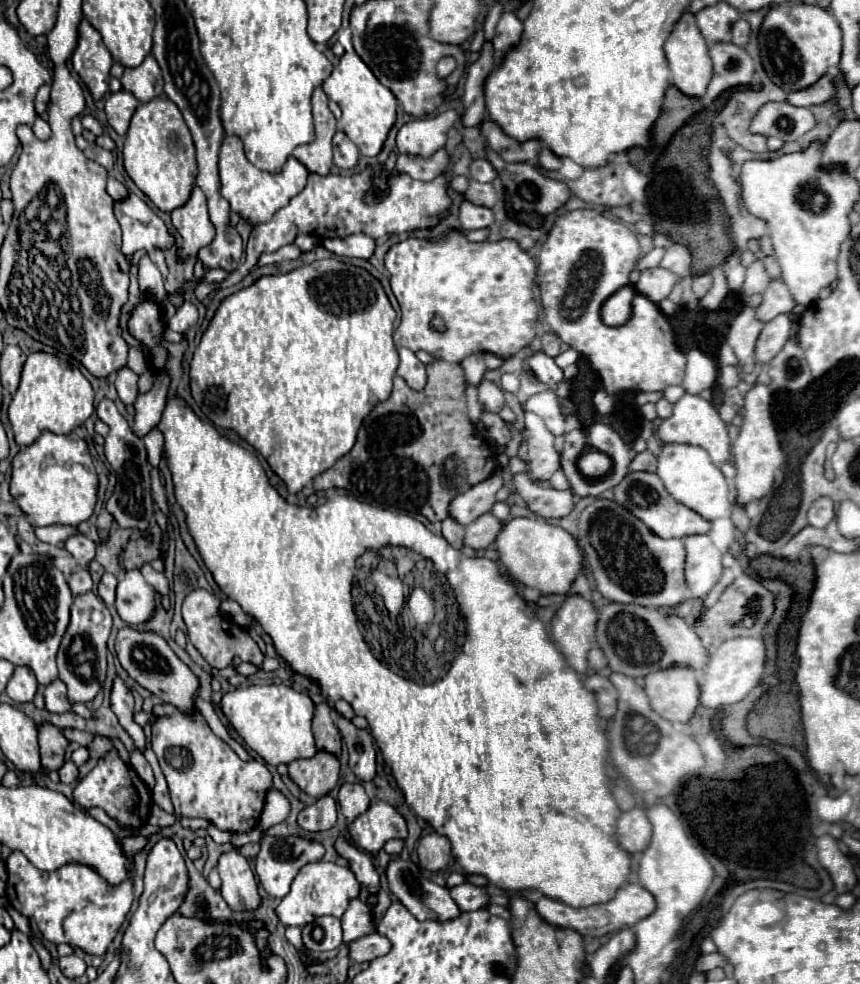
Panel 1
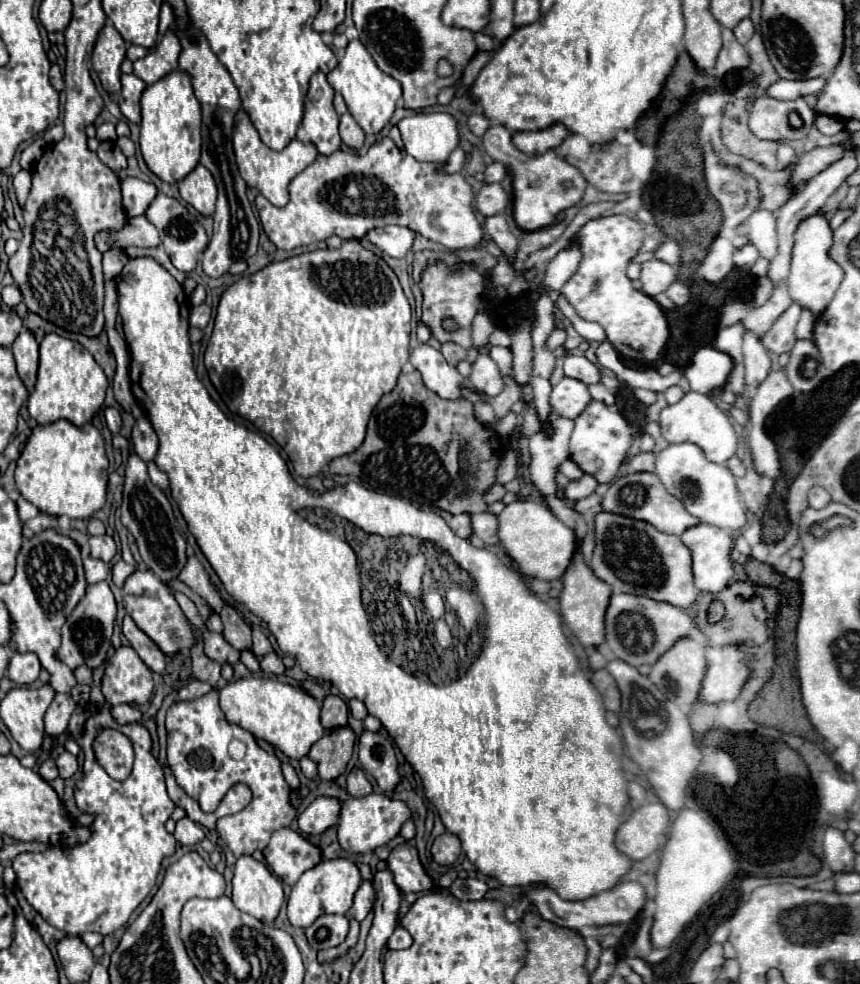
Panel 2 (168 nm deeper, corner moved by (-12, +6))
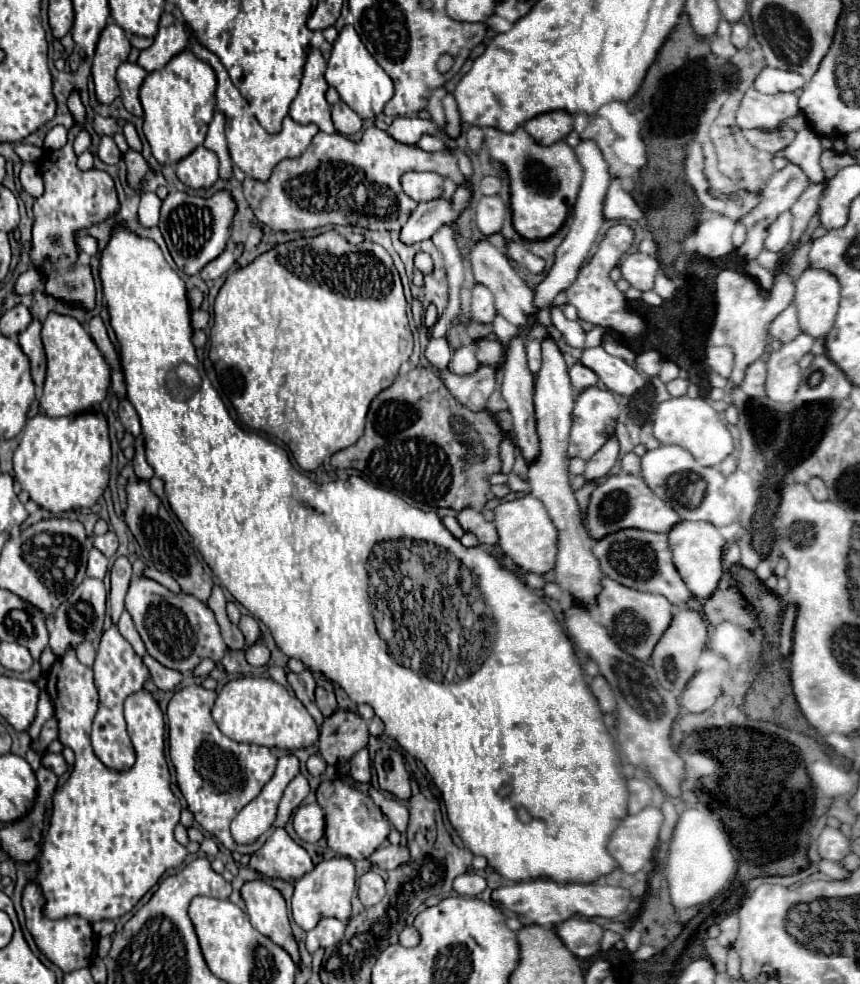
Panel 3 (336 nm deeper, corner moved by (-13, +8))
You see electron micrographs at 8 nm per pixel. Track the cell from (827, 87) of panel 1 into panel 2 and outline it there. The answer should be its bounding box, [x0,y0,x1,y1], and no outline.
[767,78,825,100]

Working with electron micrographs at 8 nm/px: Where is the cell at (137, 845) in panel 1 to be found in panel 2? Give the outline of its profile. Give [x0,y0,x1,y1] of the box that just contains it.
[13,702,177,934]

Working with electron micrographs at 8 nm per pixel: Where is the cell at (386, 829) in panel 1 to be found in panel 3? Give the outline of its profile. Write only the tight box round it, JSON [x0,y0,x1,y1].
[318,780,392,860]

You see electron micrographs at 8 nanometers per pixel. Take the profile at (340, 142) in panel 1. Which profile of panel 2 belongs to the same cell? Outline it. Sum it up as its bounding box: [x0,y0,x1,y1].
[339,112,365,150]

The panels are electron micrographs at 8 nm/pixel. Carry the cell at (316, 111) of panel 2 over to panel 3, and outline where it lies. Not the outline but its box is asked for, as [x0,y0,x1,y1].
[290,48,336,134]

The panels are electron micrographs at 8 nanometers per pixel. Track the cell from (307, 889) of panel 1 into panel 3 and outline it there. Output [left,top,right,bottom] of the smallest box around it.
[292,856,356,930]

